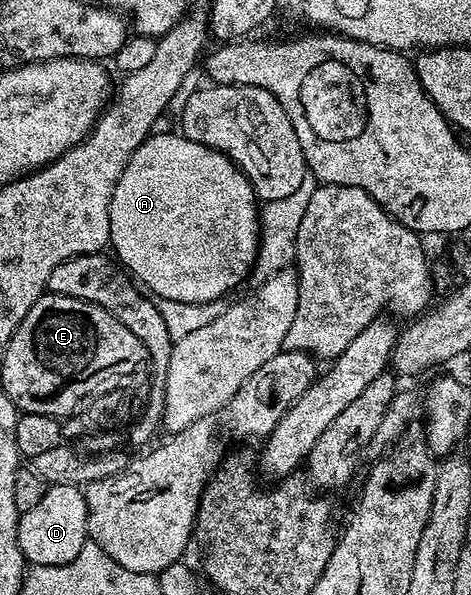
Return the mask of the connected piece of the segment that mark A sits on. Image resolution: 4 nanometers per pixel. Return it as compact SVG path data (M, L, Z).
M152 133L148 135L147 140L133 153L133 157L129 157L129 165L125 165L125 173L121 173L121 177L116 181L111 198L111 208L109 209L110 246L115 247L114 254L117 256L118 262L152 296L172 298L175 301L183 302L213 303L222 300L224 298L222 295L229 294L256 266L261 242L261 207L257 202L255 188L251 186L250 179L230 155L223 154L216 147L206 147L197 141L189 141L181 133L174 134Z

